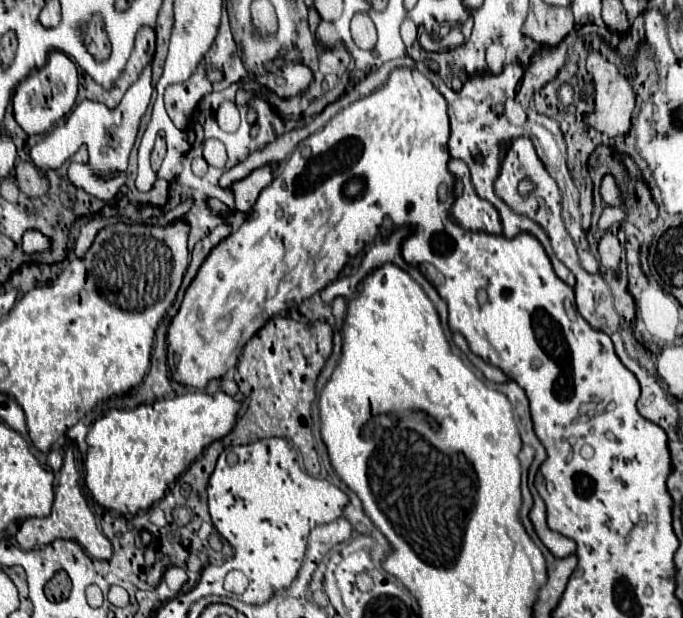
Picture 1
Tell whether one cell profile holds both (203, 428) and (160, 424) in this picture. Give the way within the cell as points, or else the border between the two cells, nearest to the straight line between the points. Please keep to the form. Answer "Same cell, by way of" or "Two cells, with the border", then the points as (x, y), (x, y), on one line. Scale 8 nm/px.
Same cell, by way of (188, 439), (168, 433)

